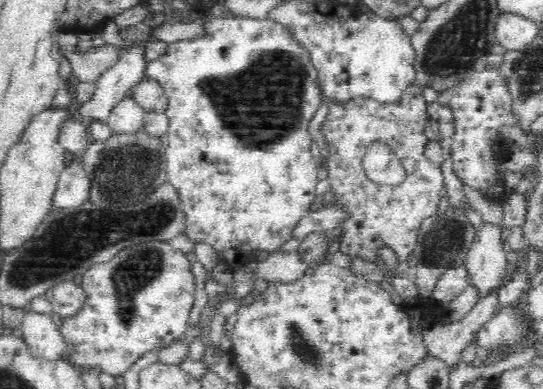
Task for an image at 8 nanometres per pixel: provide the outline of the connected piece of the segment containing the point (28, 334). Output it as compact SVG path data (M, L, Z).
M30 311L21 321L22 340L34 358L60 360L67 344L51 315Z

